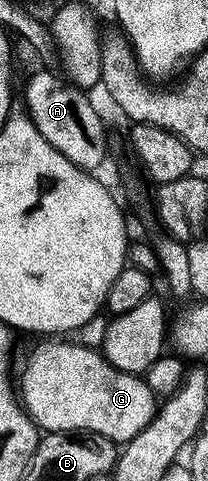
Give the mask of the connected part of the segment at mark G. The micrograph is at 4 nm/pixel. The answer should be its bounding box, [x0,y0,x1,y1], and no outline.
[19,337,149,445]

